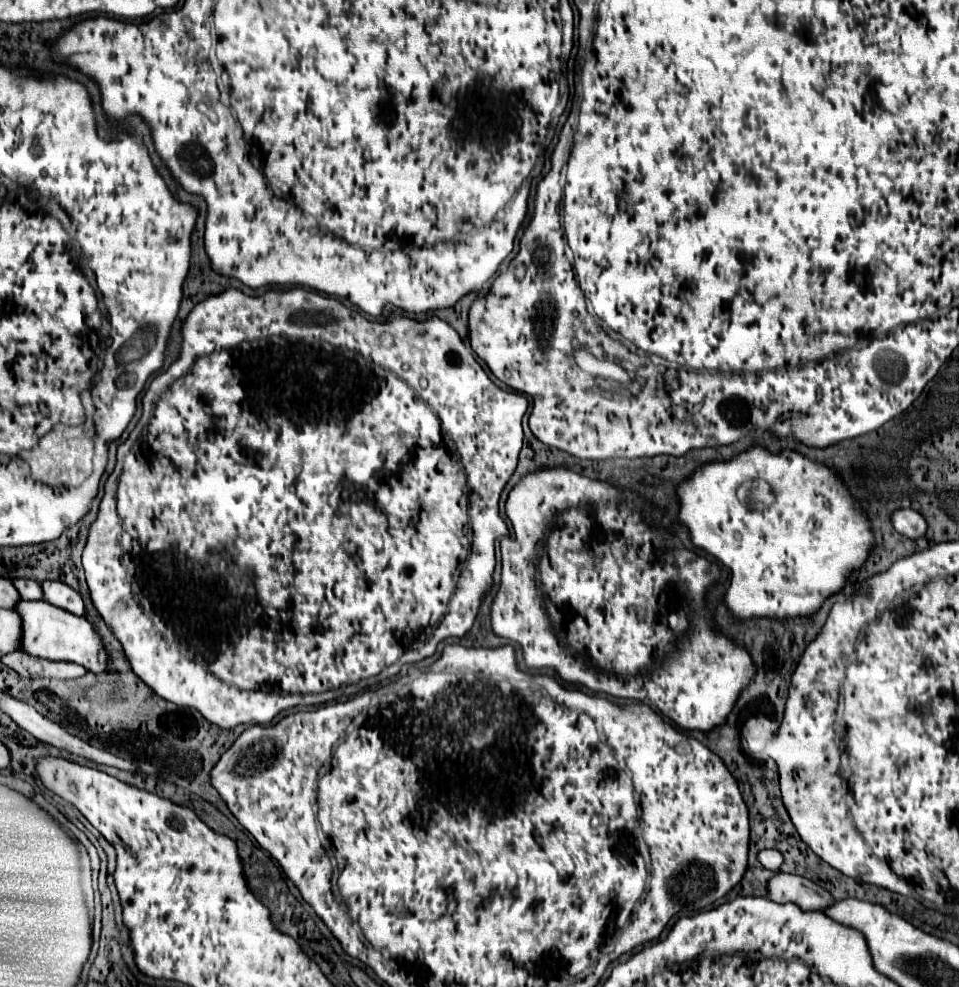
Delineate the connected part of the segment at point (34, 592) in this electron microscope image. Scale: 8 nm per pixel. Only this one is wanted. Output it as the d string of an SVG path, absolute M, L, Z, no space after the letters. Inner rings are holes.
M13 579L13 585L15 589L19 591L21 599L41 599L41 585L33 579Z

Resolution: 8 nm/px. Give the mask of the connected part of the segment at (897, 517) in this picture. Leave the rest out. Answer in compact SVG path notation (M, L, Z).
M895 509L891 513L891 523L897 533L909 537L909 539L919 539L925 535L925 519L913 511L913 509Z

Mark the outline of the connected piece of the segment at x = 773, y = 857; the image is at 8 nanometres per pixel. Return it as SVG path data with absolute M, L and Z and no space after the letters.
M763 849L763 851L759 851L757 859L769 871L779 871L779 867L783 863L783 857L781 857L781 853L777 849Z

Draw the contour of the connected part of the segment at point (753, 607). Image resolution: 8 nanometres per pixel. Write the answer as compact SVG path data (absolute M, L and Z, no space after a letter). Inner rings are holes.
M753 447L749 449L747 453L741 453L737 455L735 459L731 461L717 461L717 463L709 463L705 465L703 469L699 469L691 479L687 479L685 483L679 485L679 499L681 499L681 513L679 513L679 519L681 523L685 523L691 531L691 539L697 547L705 549L707 553L711 553L713 557L719 559L719 563L731 571L731 587L729 591L725 593L725 603L727 607L737 615L737 617L743 617L743 619L749 619L749 617L805 617L805 615L811 615L815 613L821 603L829 597L829 595L835 595L841 591L841 587L845 585L845 579L849 575L849 571L857 569L863 565L867 553L869 553L869 547L873 543L873 533L871 533L871 525L867 521L867 517L863 515L861 507L857 505L857 501L849 495L849 491L845 489L845 485L835 477L833 471L829 471L827 467L819 465L819 463L813 463L809 459L805 459L803 455L799 453L793 453L793 451L783 451L783 453L767 453L765 449L759 449L759 447ZM749 479L763 479L771 485L773 493L775 493L775 503L771 507L767 507L767 511L763 509L761 513L753 513L751 509L747 509L739 499L737 499L737 487Z

